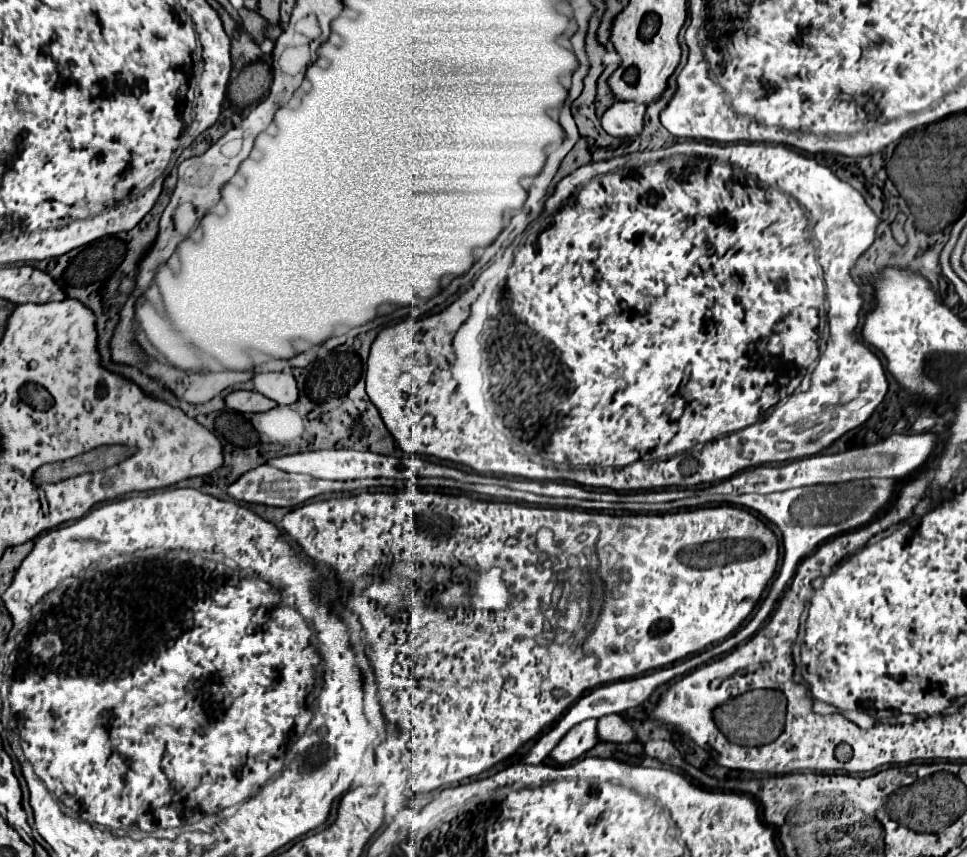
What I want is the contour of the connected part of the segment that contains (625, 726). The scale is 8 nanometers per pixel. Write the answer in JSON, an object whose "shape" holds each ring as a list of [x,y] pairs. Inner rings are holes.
{"shape":[[[620,714],[602,716],[598,720],[598,736],[604,742],[632,742],[636,740],[636,730],[630,726],[630,722]]]}

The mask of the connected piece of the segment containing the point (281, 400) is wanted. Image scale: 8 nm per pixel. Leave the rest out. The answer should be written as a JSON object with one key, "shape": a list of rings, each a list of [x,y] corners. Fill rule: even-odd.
{"shape":[[[260,372],[252,378],[254,388],[278,404],[292,404],[298,398],[296,380],[290,372]]]}

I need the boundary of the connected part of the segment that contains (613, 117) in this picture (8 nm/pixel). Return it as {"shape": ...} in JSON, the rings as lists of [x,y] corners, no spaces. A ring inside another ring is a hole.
{"shape":[[[614,102],[604,116],[600,118],[602,128],[616,138],[628,138],[638,136],[644,128],[644,104],[636,102]]]}

